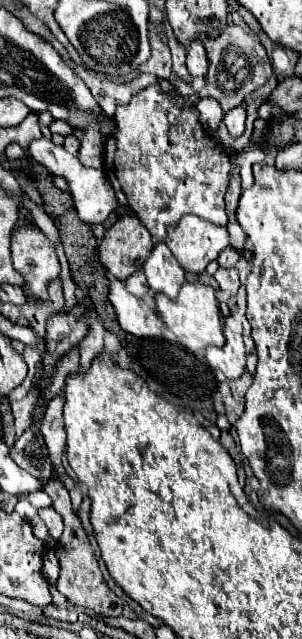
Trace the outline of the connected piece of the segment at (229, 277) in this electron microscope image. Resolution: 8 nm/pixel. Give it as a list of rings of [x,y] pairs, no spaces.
[[[232,267],[232,269],[218,269],[216,273],[214,273],[214,279],[218,281],[218,285],[220,285],[220,289],[222,291],[228,291],[228,293],[236,293],[238,291],[238,287],[240,287],[240,281],[238,281],[238,271]]]

